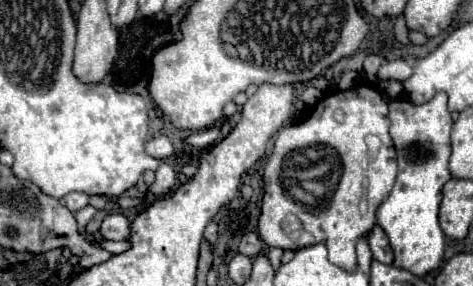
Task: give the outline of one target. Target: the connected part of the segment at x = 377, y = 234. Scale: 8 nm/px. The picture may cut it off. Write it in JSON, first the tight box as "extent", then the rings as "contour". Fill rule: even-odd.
{"extent":[369,224,393,264],"contour":[[[375,224],[369,232],[369,248],[371,248],[371,254],[375,260],[383,262],[383,264],[391,264],[393,262],[393,252],[389,248],[389,240],[383,232],[383,228],[379,224]]]}

